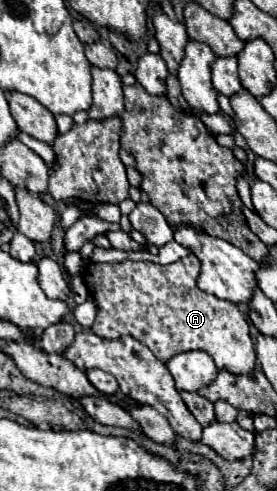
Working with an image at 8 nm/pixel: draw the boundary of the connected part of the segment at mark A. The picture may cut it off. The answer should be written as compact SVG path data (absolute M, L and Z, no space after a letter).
M194 254L168 266L144 260L124 260L114 264L90 262L82 270L82 278L98 310L90 330L108 340L132 334L144 342L160 362L166 362L180 352L204 350L214 358L218 370L228 370L232 374L252 372L256 354L244 314L236 304L198 290L198 272L200 262Z

